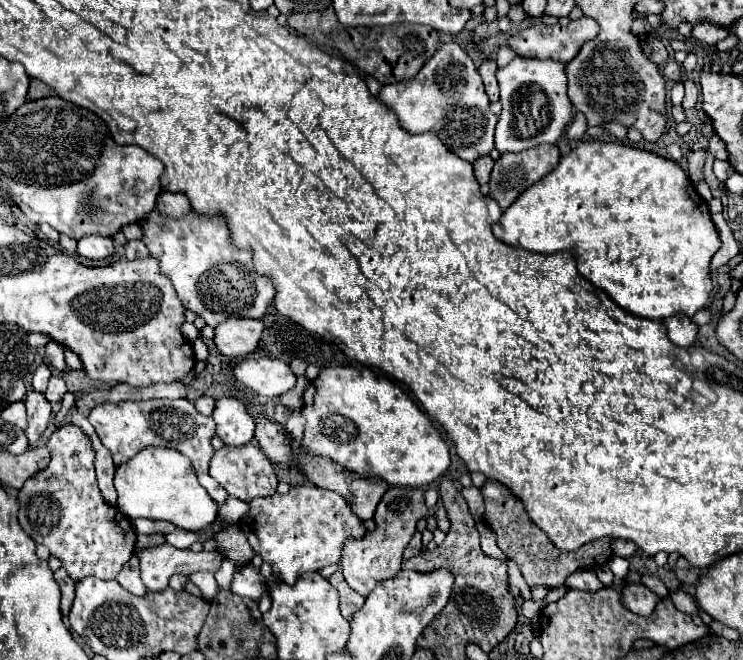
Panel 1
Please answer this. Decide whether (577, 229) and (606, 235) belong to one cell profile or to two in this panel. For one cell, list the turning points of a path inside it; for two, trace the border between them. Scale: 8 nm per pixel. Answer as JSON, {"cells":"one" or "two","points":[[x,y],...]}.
{"cells":"one","points":[[591,238]]}

